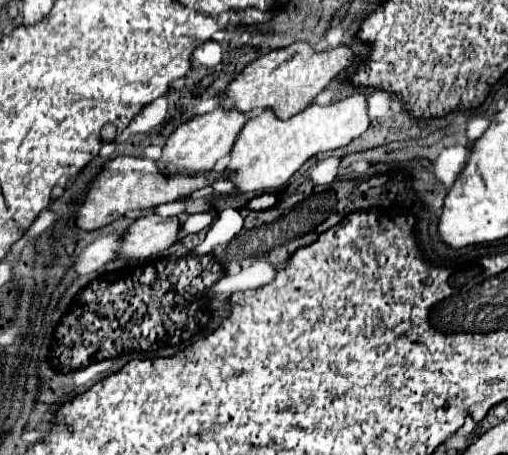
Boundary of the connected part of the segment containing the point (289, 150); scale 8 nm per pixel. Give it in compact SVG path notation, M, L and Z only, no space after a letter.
M354 93L326 105L310 105L290 119L274 119L274 111L256 111L240 131L228 171L236 173L236 195L244 191L272 191L282 187L310 157L346 147L370 127L366 95Z

